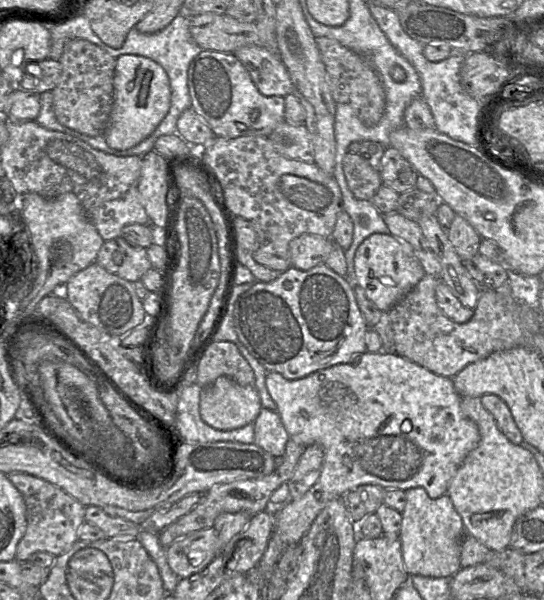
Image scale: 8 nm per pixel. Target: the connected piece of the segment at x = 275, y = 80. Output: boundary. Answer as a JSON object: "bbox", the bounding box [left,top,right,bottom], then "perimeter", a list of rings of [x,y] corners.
{"bbox":[233,45,292,97],"perimeter":[[[249,45],[238,48],[233,54],[246,68],[252,81],[262,95],[285,97],[292,93],[290,77],[277,53],[260,45]]]}

